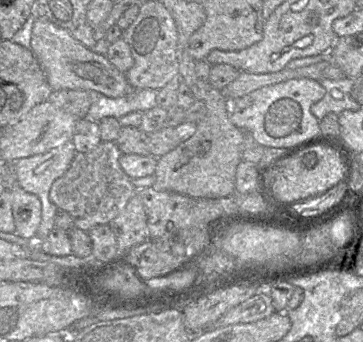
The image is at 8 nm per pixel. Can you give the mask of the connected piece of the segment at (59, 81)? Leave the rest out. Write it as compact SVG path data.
M36 18L31 34L31 50L38 60L52 91L63 89L96 91L111 98L125 96L129 91L126 75L106 55L94 52L66 29L46 18Z

